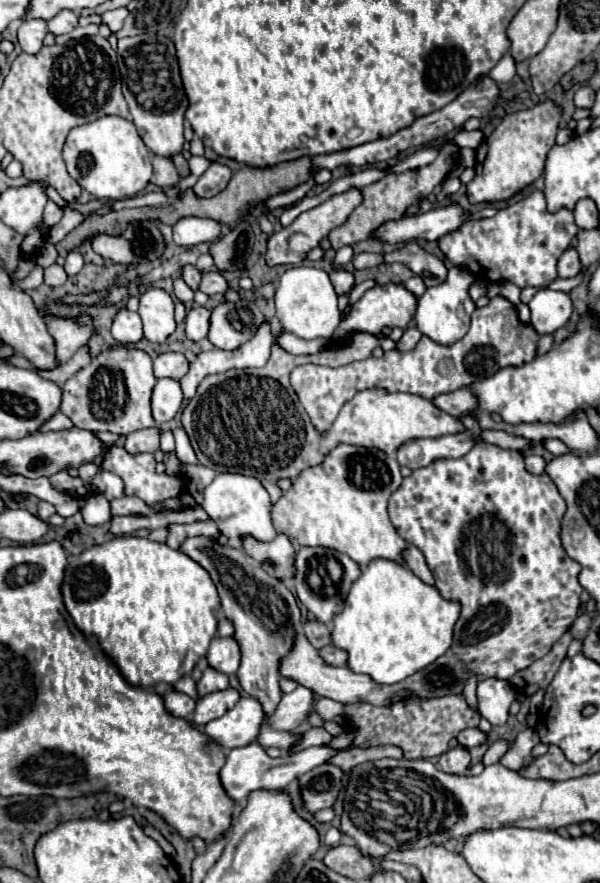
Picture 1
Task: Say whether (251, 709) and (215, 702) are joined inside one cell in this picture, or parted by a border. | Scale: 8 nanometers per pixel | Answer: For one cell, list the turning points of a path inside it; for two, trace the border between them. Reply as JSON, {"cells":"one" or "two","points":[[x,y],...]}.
{"cells":"two","points":[[205,726],[210,721],[222,717],[226,711],[234,707],[240,700],[241,694]]}

